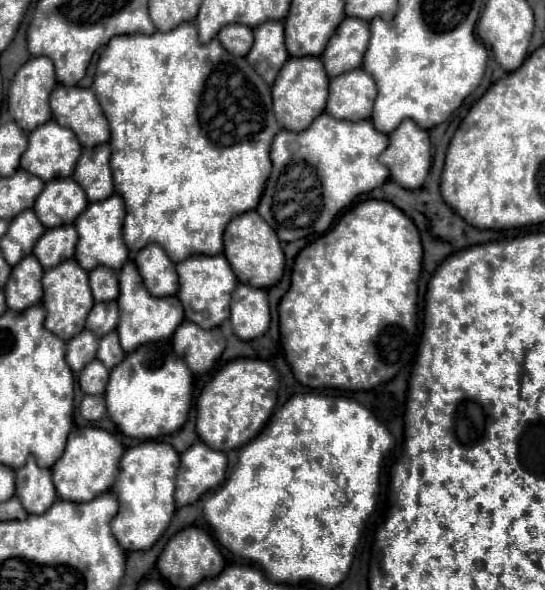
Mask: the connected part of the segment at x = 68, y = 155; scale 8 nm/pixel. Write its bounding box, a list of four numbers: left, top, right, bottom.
[20,120,82,182]

